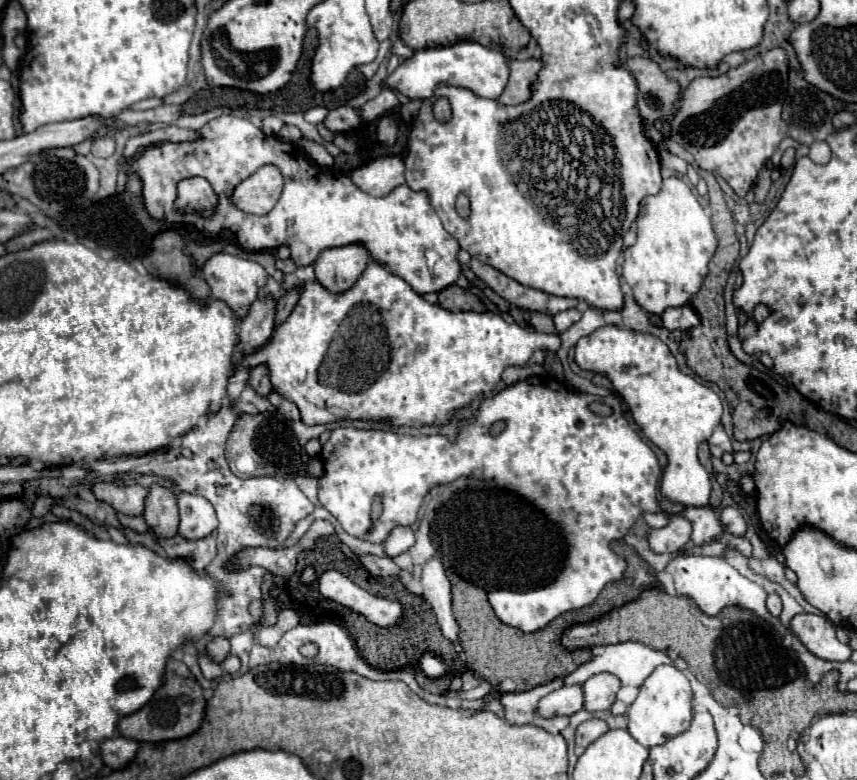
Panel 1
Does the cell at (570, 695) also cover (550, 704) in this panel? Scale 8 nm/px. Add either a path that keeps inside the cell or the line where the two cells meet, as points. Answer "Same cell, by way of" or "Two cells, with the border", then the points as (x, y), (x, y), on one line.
Same cell, by way of (560, 698)

